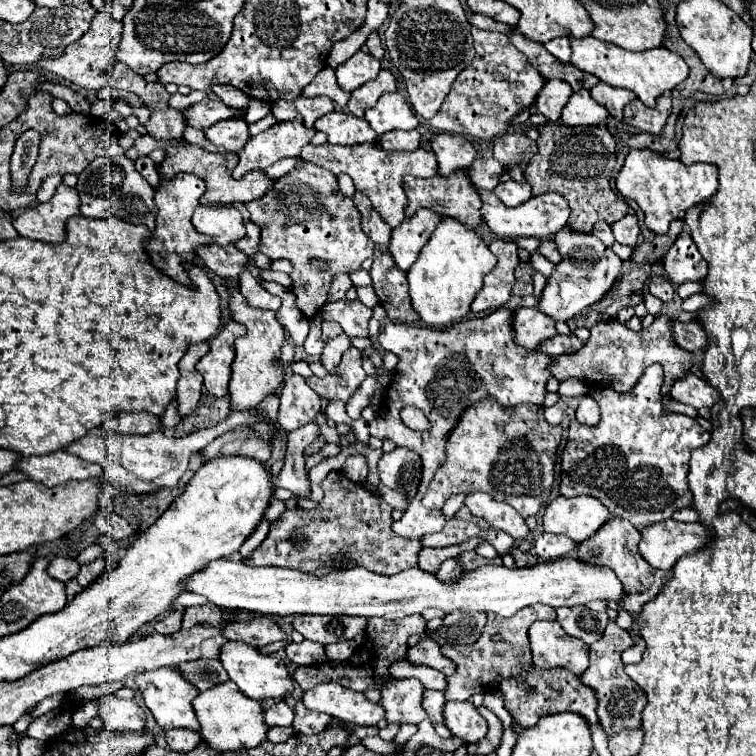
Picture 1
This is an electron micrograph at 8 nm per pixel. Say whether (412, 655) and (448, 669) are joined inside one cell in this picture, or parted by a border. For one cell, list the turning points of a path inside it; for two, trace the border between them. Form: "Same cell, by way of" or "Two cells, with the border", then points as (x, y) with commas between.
Same cell, by way of (449, 665)

